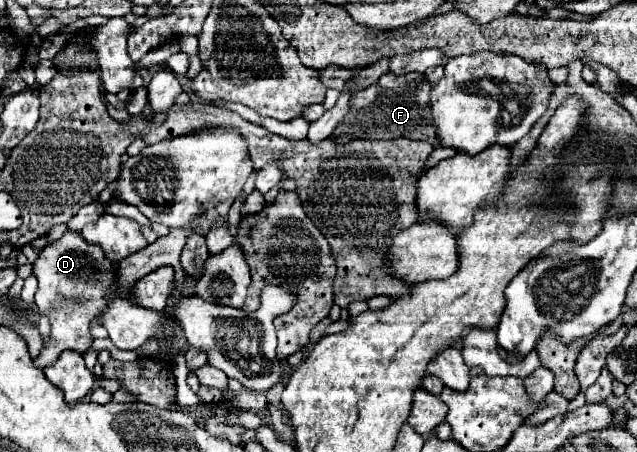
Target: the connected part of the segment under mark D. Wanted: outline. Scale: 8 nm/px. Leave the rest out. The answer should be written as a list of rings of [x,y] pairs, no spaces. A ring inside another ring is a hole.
[[[66,232],[60,240],[50,242],[34,262],[34,274],[38,278],[38,292],[36,292],[36,306],[42,314],[50,320],[50,336],[44,342],[38,358],[34,358],[34,366],[44,368],[64,352],[76,350],[86,352],[90,348],[90,322],[100,318],[114,302],[114,298],[122,298],[134,304],[132,298],[132,284],[120,286],[118,278],[118,264],[110,262],[106,254],[102,254],[100,246],[94,246],[82,238],[80,232]]]

